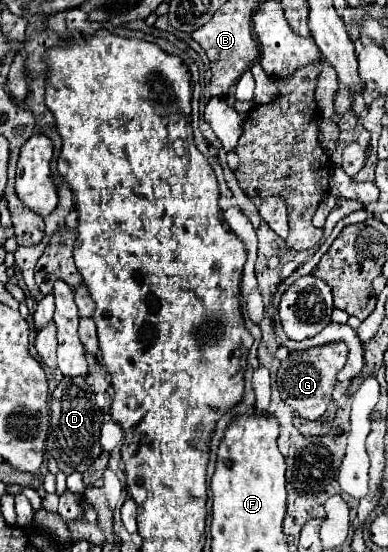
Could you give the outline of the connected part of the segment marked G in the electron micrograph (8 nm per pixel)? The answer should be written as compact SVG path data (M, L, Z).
M327 343L321 347L313 347L307 351L291 351L287 359L281 361L281 367L277 371L277 385L281 391L281 399L303 419L315 421L319 419L329 403L331 393L335 389L335 375L343 369L347 361L347 345L345 343Z

